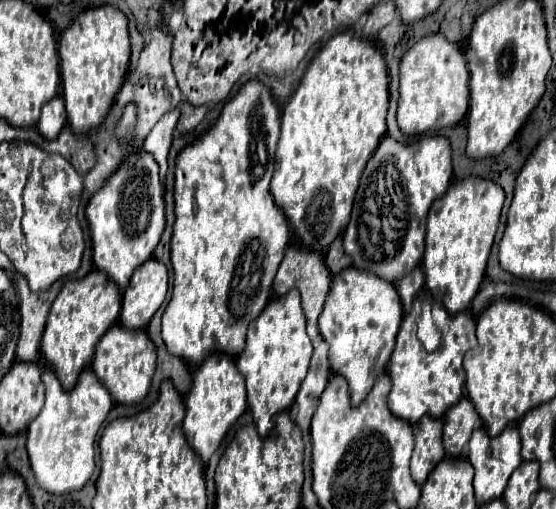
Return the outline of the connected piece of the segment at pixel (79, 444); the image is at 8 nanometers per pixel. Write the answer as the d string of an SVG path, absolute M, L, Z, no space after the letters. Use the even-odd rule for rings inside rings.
M45 368L41 376L45 384L45 406L27 428L27 452L37 484L47 492L71 492L83 488L95 468L95 436L113 408L111 394L103 388L101 380L85 368L79 374L75 388L65 390L57 380L53 368Z

